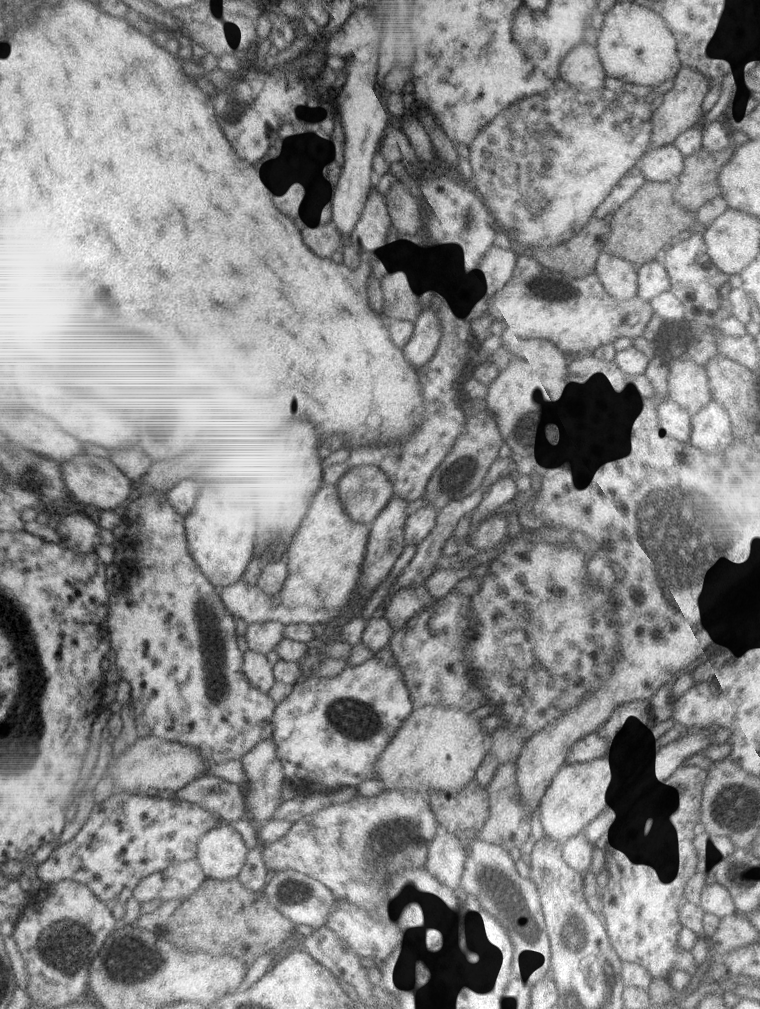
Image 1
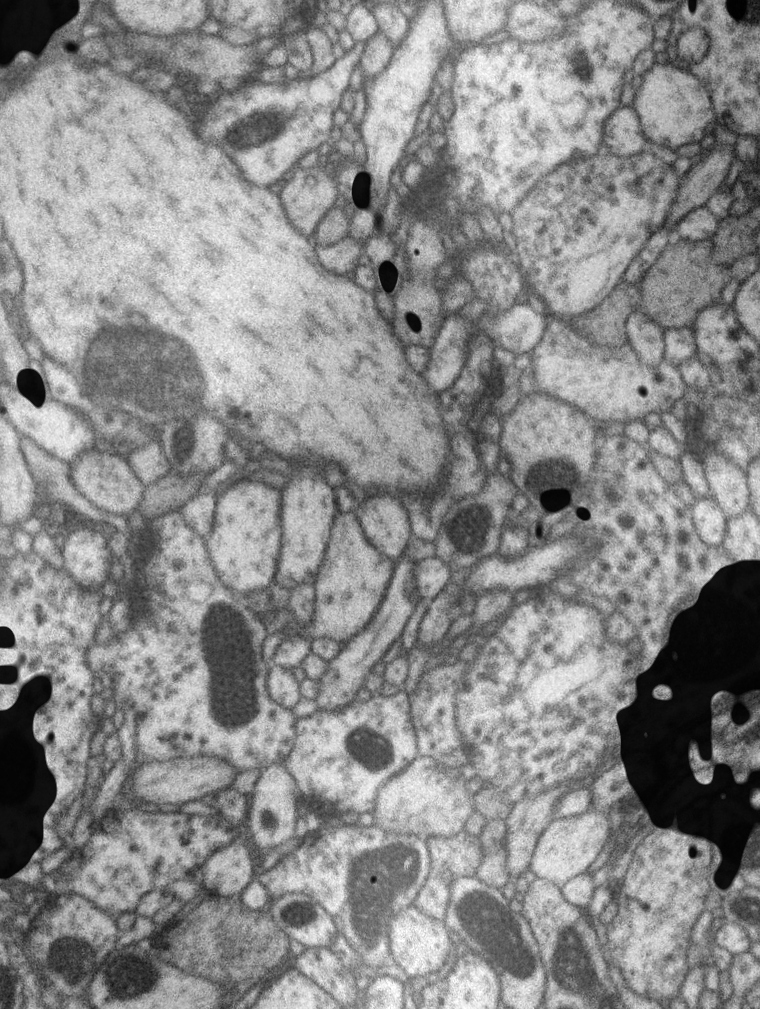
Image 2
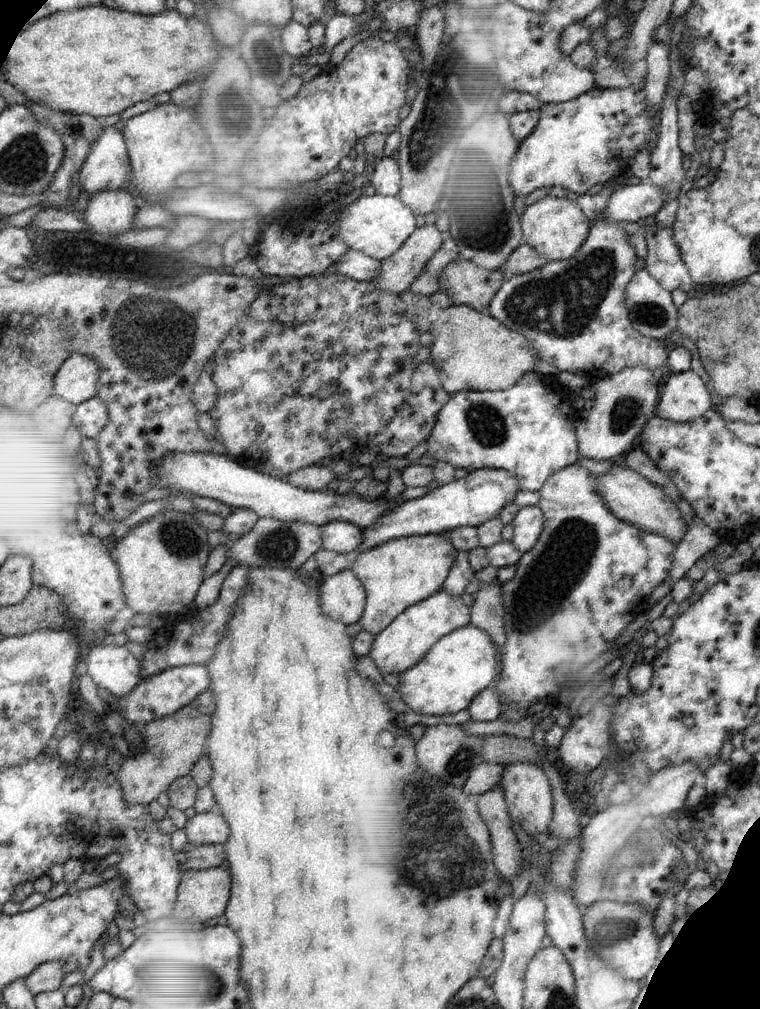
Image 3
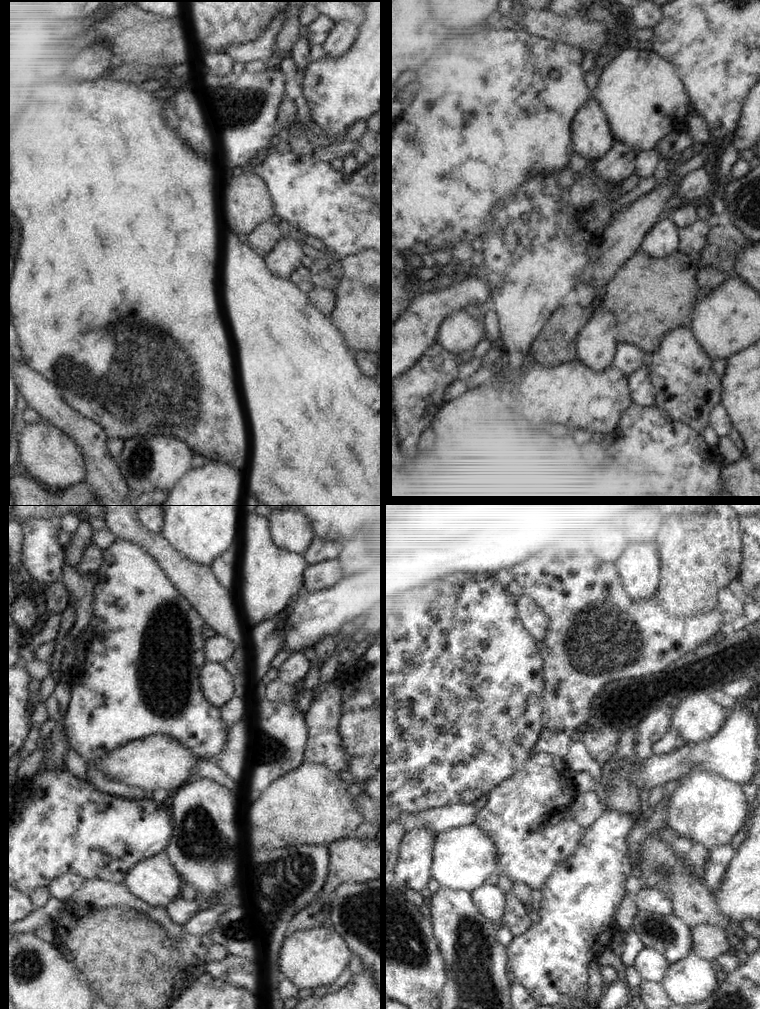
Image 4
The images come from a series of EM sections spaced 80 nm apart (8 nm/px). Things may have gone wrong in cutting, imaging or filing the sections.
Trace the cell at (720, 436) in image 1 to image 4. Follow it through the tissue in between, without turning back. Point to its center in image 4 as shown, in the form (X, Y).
(639, 566)

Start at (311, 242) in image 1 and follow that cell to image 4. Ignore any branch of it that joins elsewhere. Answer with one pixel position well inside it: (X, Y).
(286, 258)

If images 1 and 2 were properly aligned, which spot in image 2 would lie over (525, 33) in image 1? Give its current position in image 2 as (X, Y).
(569, 97)

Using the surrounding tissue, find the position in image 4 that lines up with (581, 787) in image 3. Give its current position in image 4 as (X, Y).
(22, 496)

